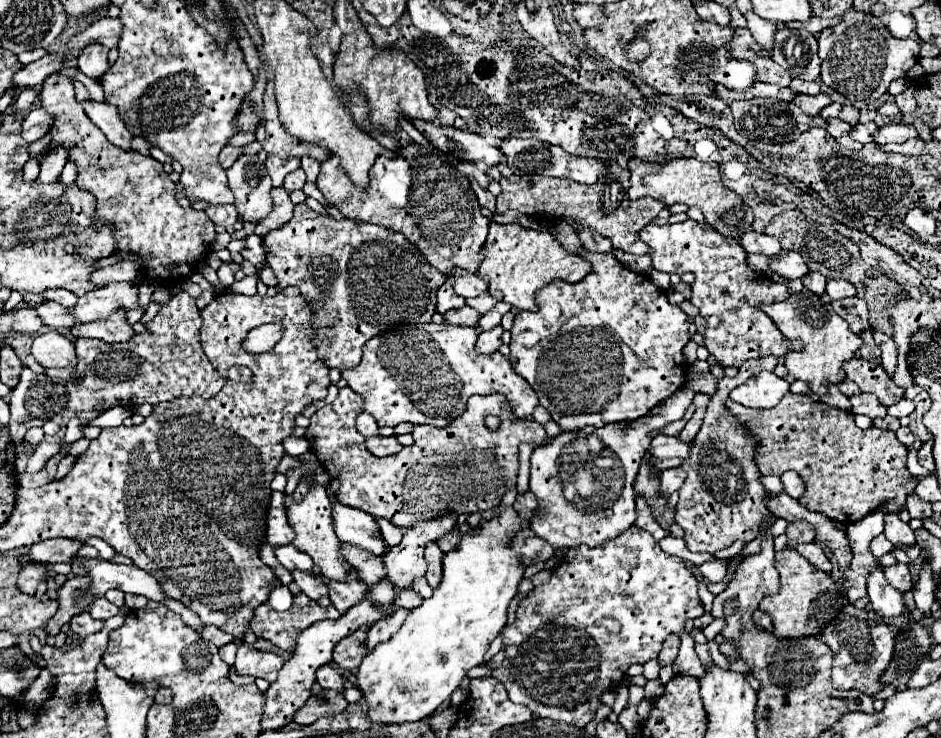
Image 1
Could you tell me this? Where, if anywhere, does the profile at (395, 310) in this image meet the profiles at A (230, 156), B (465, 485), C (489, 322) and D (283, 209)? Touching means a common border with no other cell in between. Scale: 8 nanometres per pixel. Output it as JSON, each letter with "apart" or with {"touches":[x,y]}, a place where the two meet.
{"A":"apart","B":"apart","C":"apart","D":{"touches":[283,225]}}

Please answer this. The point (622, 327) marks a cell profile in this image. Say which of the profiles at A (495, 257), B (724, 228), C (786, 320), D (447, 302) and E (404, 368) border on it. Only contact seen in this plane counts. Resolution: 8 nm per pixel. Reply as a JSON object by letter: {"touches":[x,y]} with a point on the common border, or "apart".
{"A":{"touches":[564,280]},"B":"apart","C":"apart","D":"apart","E":{"touches":[524,379]}}

